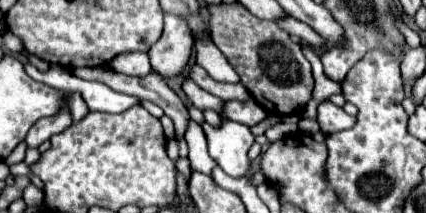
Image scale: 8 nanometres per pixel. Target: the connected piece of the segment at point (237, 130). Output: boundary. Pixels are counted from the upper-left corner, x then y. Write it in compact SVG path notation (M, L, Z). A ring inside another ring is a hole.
M229 119L223 121L221 129L215 129L205 121L201 123L201 127L209 141L209 153L217 161L217 165L231 177L249 175L251 161L247 157L247 151L255 141L249 127L233 123Z

